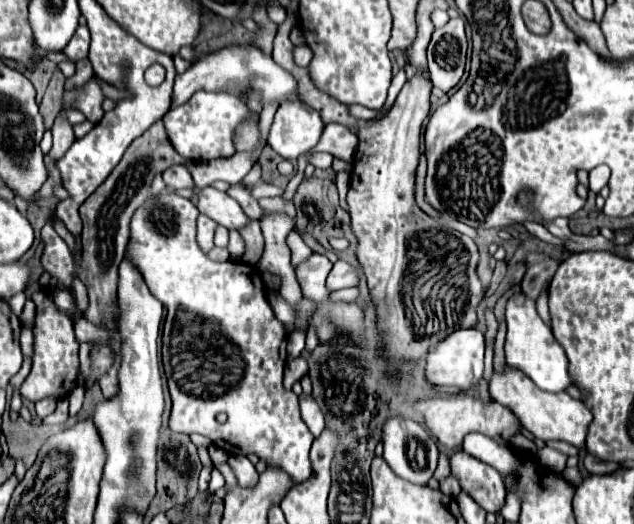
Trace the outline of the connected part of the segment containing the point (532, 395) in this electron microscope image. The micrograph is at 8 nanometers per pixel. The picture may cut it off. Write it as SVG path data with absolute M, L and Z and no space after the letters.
M505 363L501 371L493 371L493 377L489 381L489 395L495 397L495 401L507 405L523 421L523 427L529 429L537 439L543 441L557 439L557 441L567 441L579 449L585 447L587 427L593 421L593 415L583 401L573 399L569 393L541 391L525 373Z

